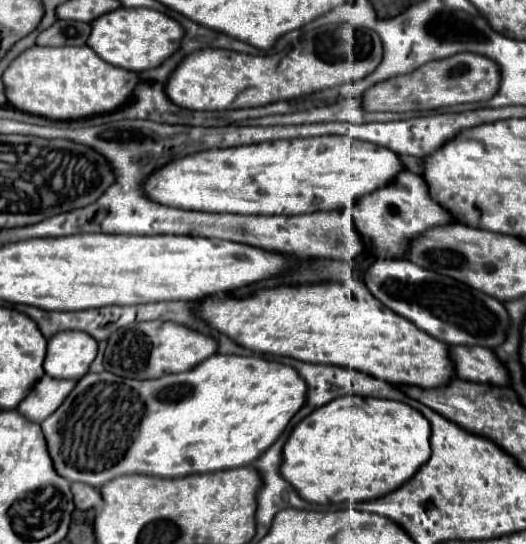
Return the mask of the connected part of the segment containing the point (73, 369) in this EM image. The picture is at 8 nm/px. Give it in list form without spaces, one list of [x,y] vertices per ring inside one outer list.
[[[80,331],[56,333],[48,341],[48,353],[44,359],[46,375],[54,379],[80,379],[88,373],[94,361],[98,343]]]

